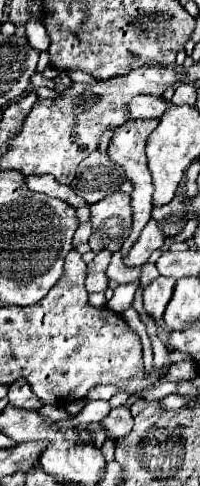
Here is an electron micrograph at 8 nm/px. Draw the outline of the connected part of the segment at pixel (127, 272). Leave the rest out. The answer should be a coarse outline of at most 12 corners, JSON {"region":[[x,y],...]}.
{"region":[[121,253],[111,257],[107,277],[117,283],[139,281],[141,269],[127,269]]}

